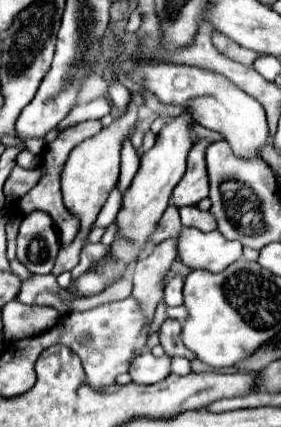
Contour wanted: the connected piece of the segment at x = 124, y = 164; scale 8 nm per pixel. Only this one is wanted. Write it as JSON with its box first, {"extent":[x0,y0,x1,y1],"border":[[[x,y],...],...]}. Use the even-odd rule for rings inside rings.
{"extent":[119,141,139,195],"border":[[[129,141],[123,143],[123,161],[121,161],[121,177],[119,177],[119,191],[121,195],[125,195],[125,191],[129,189],[135,173],[139,169],[139,157],[133,149],[133,145]]]}

